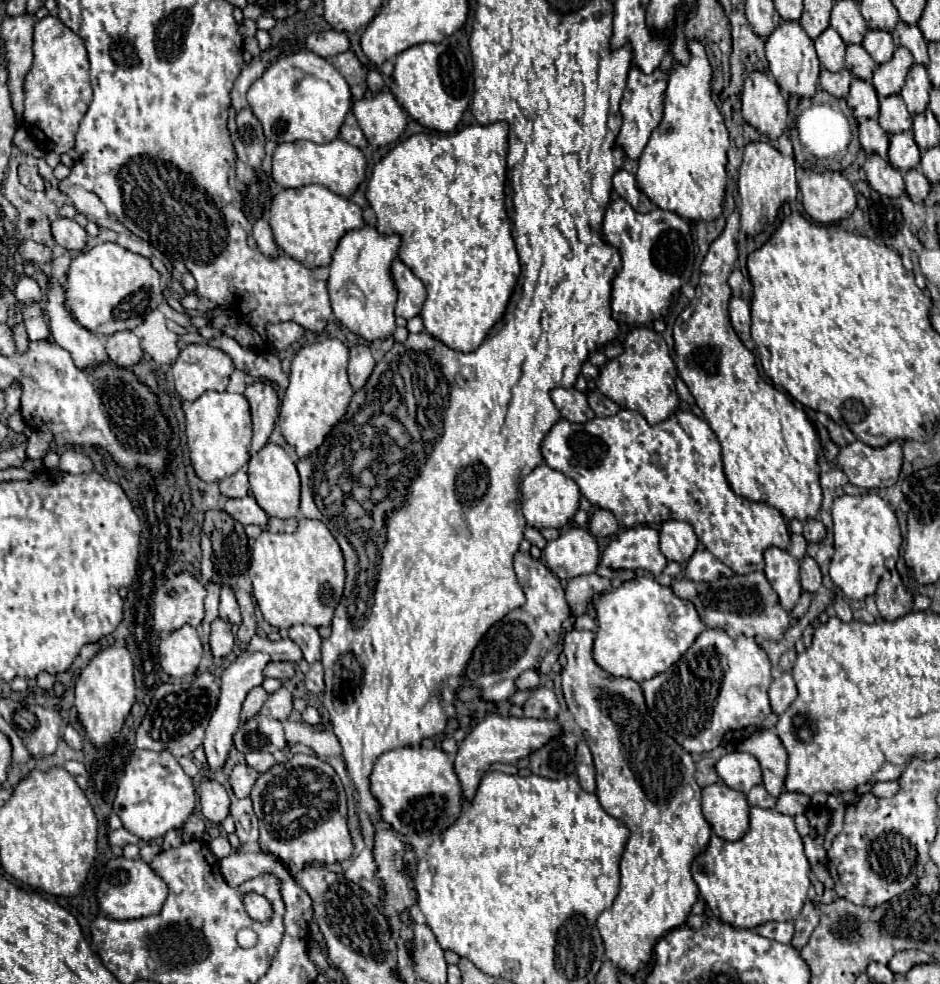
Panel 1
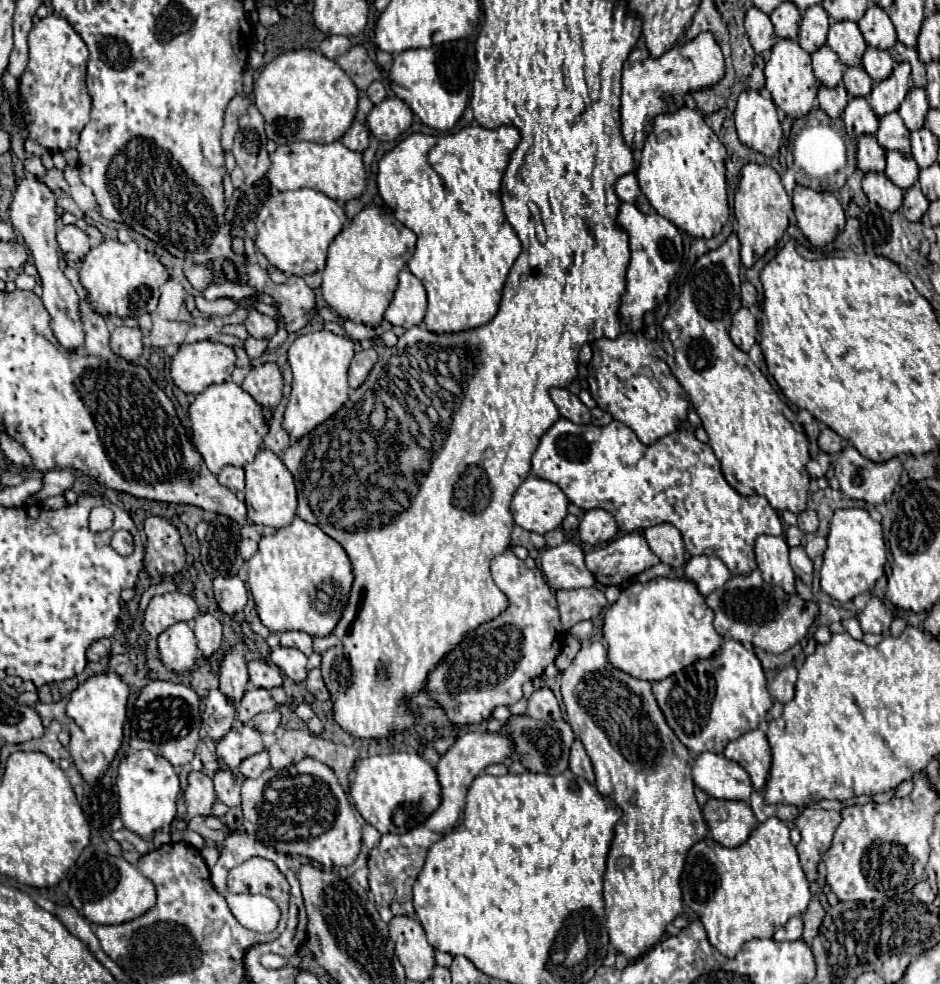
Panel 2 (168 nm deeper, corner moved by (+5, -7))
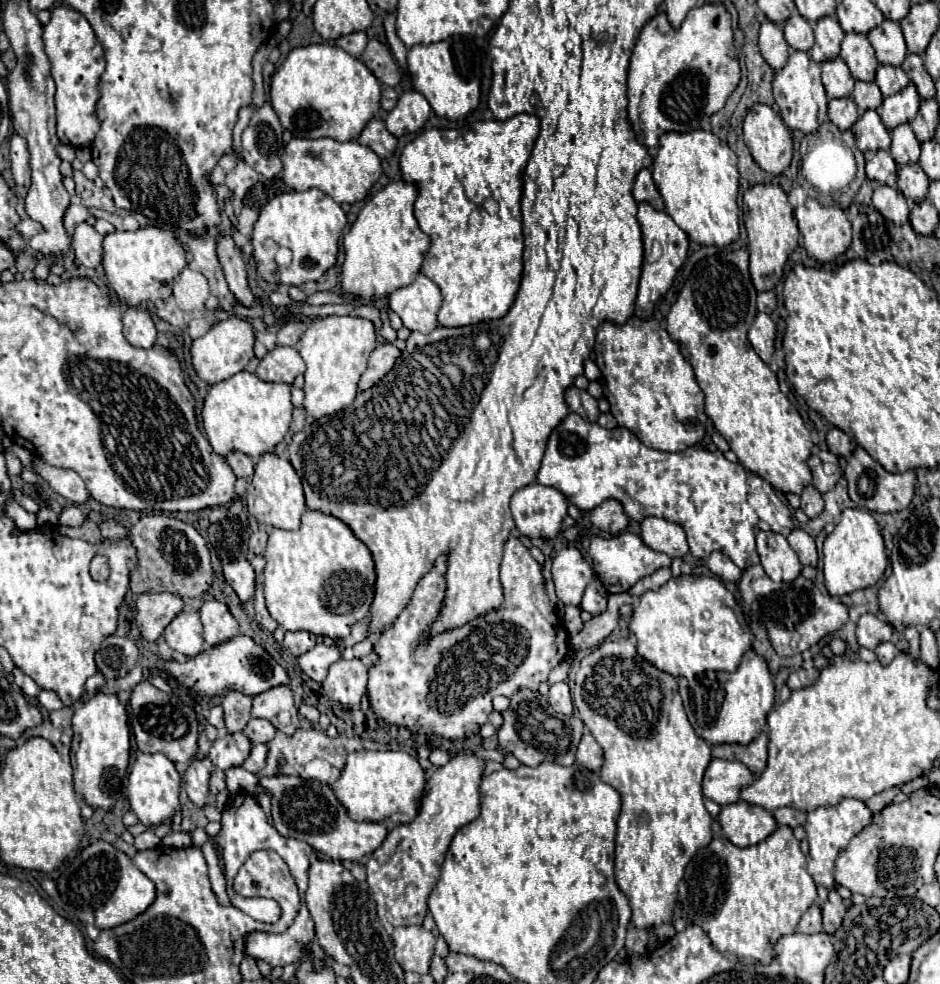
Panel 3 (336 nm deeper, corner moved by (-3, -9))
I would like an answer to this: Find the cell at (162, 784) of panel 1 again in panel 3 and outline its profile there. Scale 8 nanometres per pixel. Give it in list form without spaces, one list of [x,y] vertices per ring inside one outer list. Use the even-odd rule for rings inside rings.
[[[137,753],[135,765],[131,767],[131,773],[128,775],[126,791],[131,809],[145,827],[155,827],[165,819],[173,817],[173,813],[179,809],[179,787],[181,777],[173,761],[169,761],[163,753]]]

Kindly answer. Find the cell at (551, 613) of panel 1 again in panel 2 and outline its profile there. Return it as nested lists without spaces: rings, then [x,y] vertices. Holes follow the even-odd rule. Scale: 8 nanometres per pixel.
[[[511,549],[491,561],[495,585],[509,597],[509,607],[489,623],[471,631],[429,675],[427,693],[443,705],[455,725],[489,719],[499,705],[513,705],[523,697],[521,685],[541,675],[563,647],[565,631],[559,623],[555,593],[535,567],[529,569]]]

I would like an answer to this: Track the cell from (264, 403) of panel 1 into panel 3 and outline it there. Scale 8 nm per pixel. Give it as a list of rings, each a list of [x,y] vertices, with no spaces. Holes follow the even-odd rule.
[[[277,345],[273,351],[269,351],[259,367],[257,375],[263,381],[273,381],[273,383],[293,383],[293,379],[305,371],[305,363],[295,347],[287,345]]]

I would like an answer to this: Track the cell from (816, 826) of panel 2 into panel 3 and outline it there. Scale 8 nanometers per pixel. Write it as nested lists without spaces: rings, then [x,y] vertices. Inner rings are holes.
[[[847,797],[843,801],[839,801],[837,805],[829,805],[829,807],[817,807],[815,811],[807,813],[807,823],[805,823],[805,831],[807,831],[807,841],[809,841],[809,853],[807,853],[807,869],[811,873],[811,877],[815,879],[817,885],[823,885],[825,889],[835,889],[835,859],[837,853],[841,849],[845,849],[845,845],[849,845],[849,841],[867,825],[873,823],[875,811],[867,807],[865,801],[861,799],[853,799]]]

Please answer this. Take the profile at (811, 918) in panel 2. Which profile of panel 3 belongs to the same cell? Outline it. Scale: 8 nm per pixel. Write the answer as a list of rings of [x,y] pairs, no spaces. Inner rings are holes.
[[[831,889],[827,903],[823,905],[823,931],[833,935],[841,927],[841,921],[845,917],[845,913],[847,913],[847,907],[845,907],[841,895],[837,893],[836,889]]]

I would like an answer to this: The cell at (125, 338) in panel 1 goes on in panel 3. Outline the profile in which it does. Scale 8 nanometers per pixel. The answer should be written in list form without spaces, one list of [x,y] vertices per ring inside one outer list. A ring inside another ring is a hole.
[[[127,307],[123,315],[123,327],[125,327],[123,333],[131,345],[143,347],[143,349],[149,349],[155,345],[157,329],[149,311],[143,311],[139,307]]]

